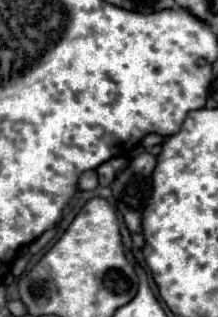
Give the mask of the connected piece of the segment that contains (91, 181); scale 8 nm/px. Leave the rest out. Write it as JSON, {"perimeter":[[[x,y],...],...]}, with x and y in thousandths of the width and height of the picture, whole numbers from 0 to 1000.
{"perimeter":[[[404,536],[367,555],[367,599],[431,599],[450,587],[450,549],[440,536]]]}

